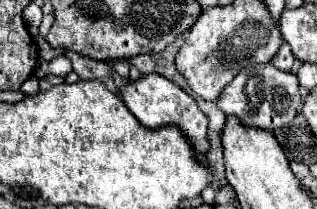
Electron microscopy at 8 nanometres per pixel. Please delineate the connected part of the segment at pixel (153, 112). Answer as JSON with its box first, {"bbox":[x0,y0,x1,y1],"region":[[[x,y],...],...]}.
{"bbox":[122,75,210,159],"region":[[[146,75],[140,77],[138,81],[128,81],[126,89],[122,89],[122,97],[126,107],[132,111],[132,115],[148,129],[156,129],[162,125],[176,125],[182,129],[186,139],[190,141],[194,153],[198,159],[206,159],[206,153],[210,151],[210,141],[208,141],[208,117],[198,109],[196,101],[180,89],[176,83],[168,81],[166,77],[160,75]]]}

